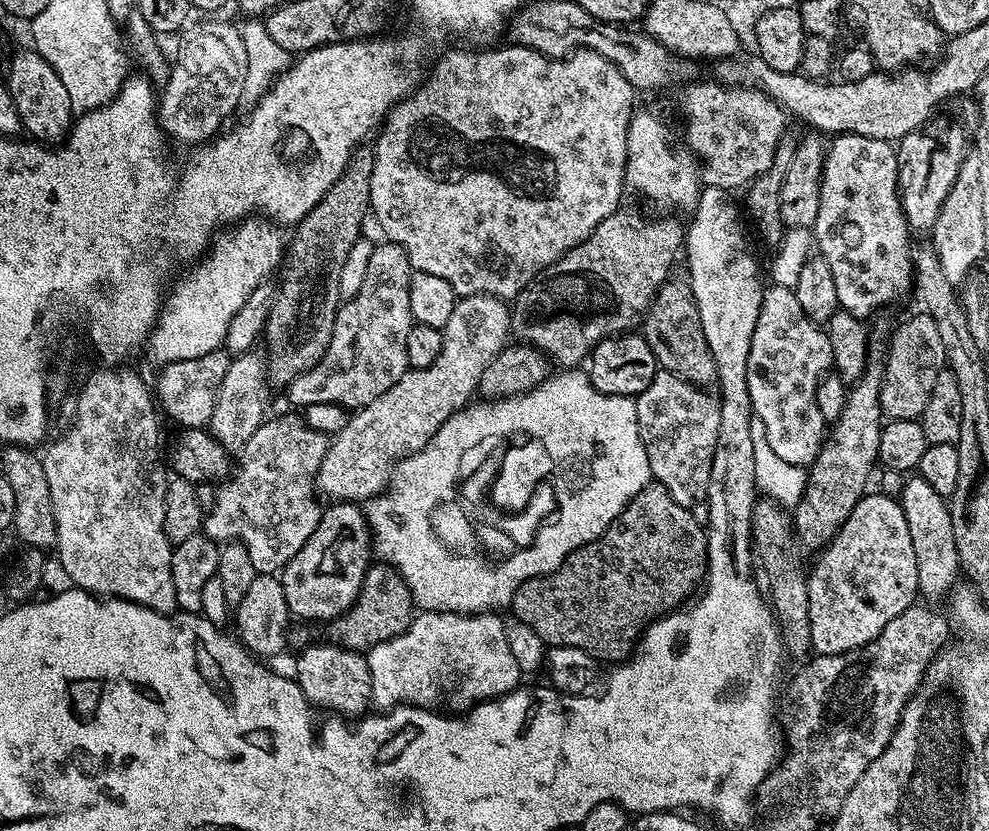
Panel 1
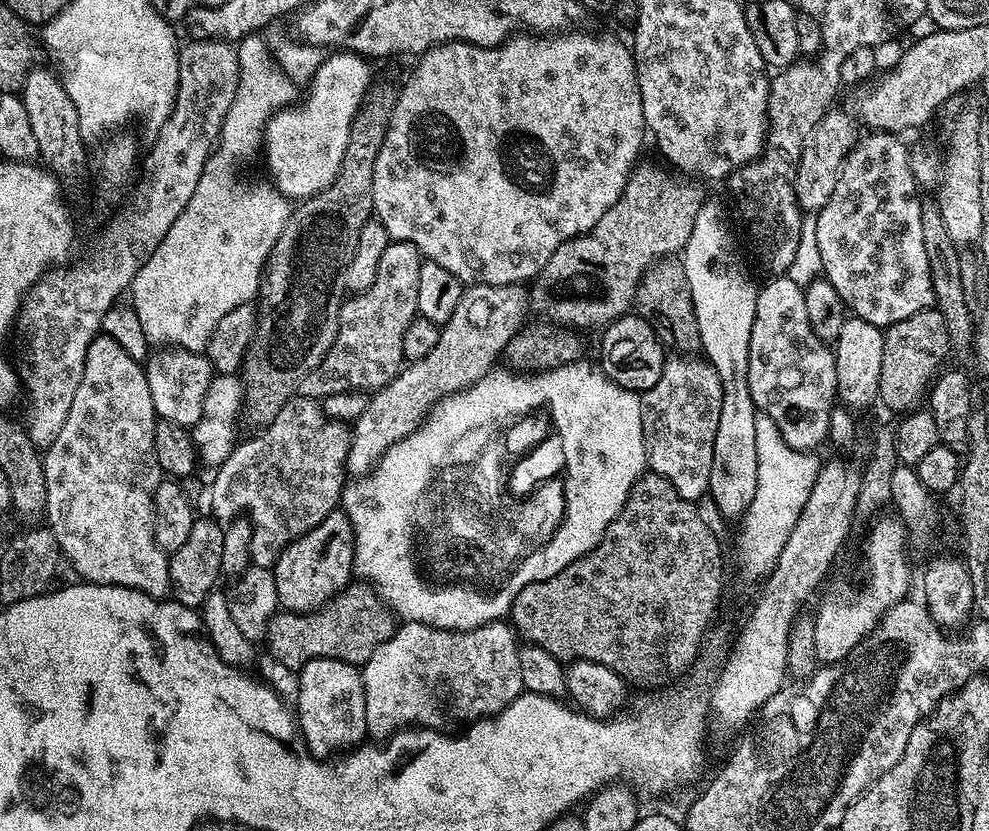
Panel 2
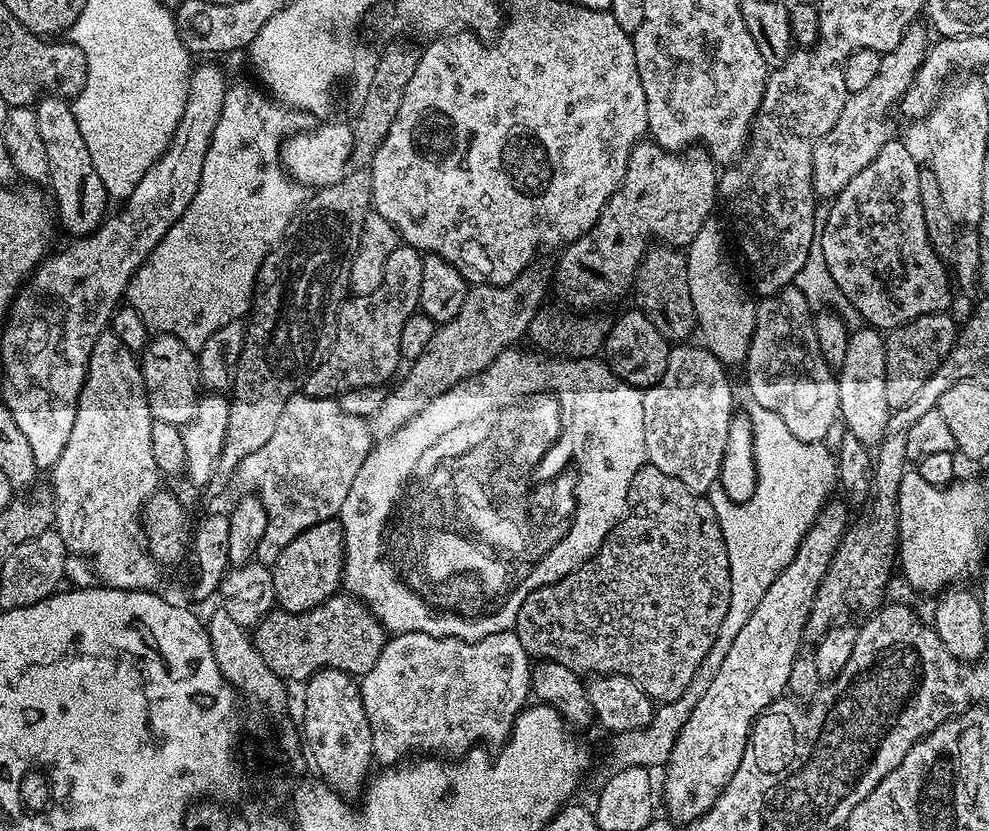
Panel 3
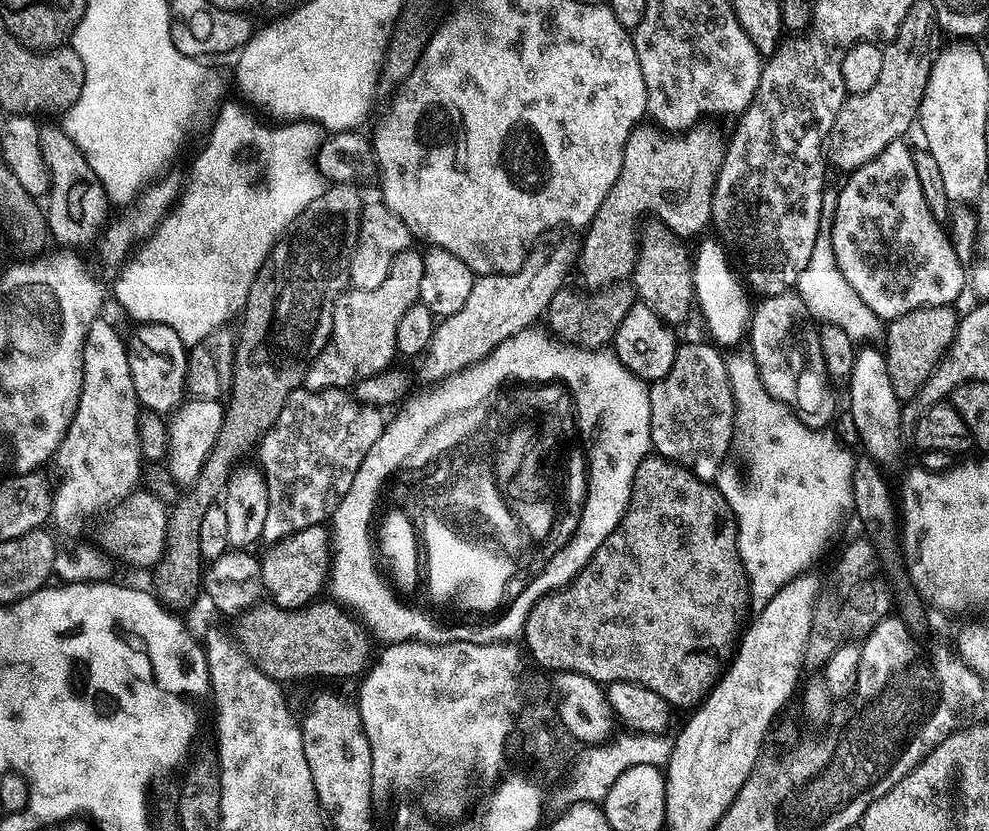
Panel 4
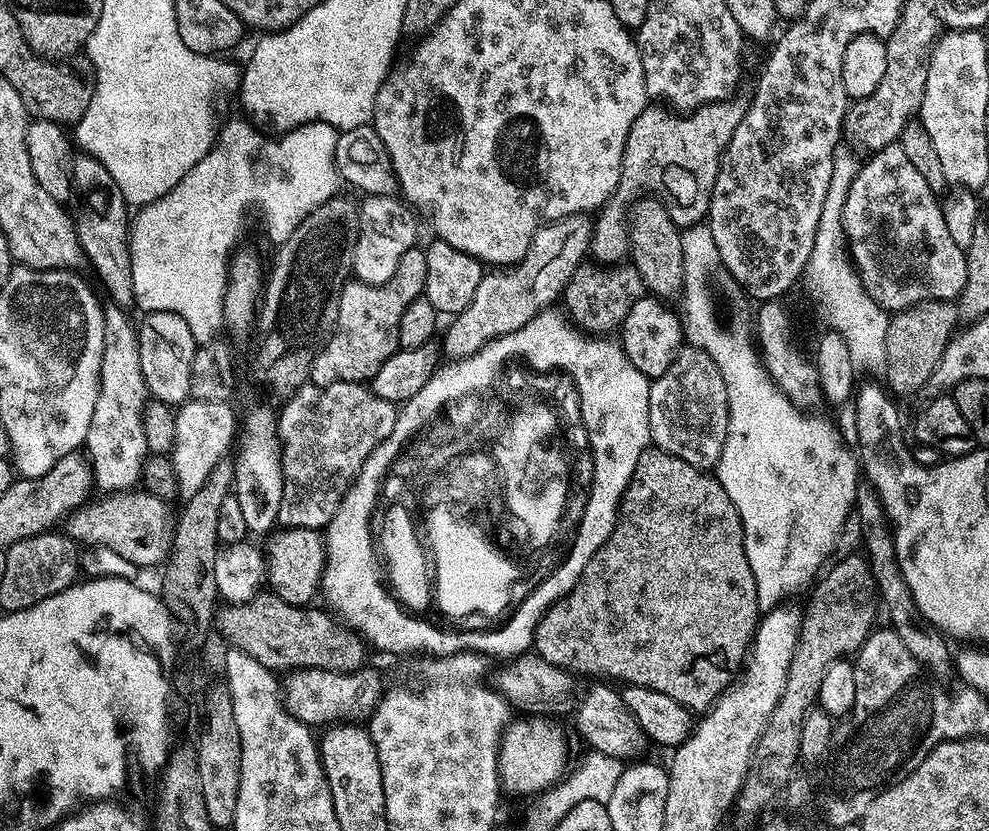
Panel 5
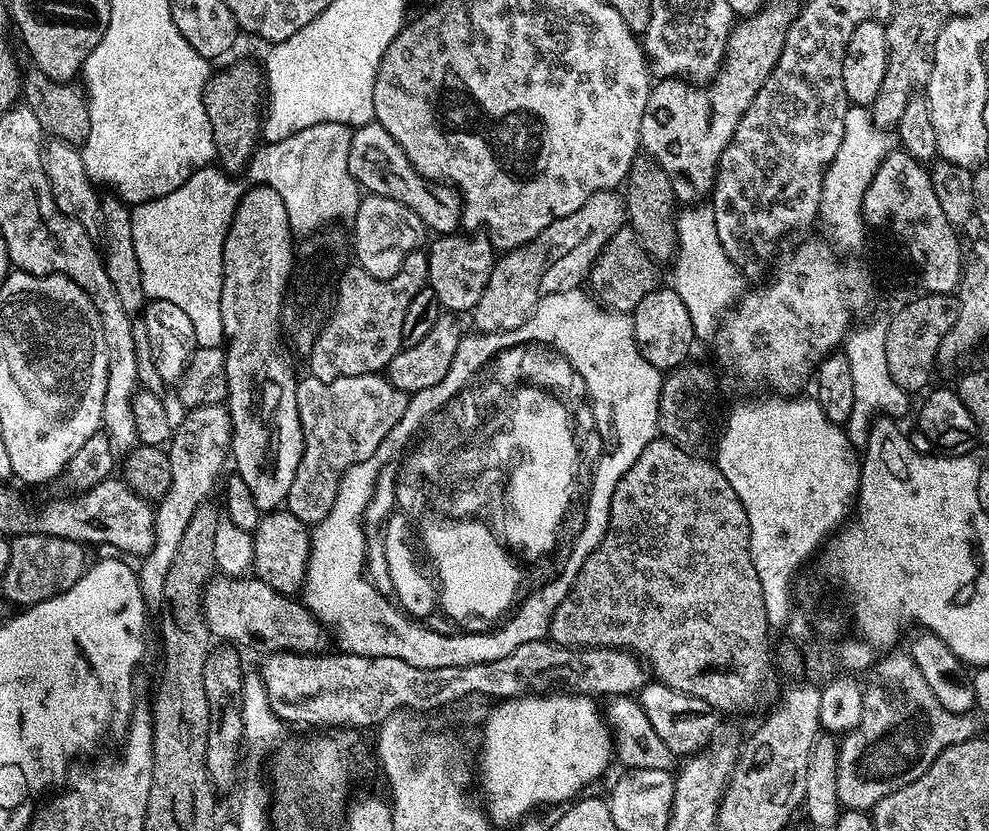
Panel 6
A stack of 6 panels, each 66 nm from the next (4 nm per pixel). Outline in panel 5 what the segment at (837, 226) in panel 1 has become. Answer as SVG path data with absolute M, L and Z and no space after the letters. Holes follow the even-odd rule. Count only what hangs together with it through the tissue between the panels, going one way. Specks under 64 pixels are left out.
M900 143L888 144L873 151L868 161L859 165L859 172L846 196L844 208L845 236L850 260L868 296L889 313L895 314L923 300L955 301L966 286L964 249L954 242L946 218L942 218L938 193L926 186L926 178L906 158Z

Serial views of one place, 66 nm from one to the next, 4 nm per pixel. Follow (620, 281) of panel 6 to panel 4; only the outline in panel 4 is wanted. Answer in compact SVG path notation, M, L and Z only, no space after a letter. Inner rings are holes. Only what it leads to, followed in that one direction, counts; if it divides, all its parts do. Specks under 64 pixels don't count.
M615 282L588 290L592 292L571 292L570 288L560 288L550 302L546 321L553 328L551 331L557 337L577 344L580 348L604 348L611 345L619 324L638 300L635 287L628 282Z

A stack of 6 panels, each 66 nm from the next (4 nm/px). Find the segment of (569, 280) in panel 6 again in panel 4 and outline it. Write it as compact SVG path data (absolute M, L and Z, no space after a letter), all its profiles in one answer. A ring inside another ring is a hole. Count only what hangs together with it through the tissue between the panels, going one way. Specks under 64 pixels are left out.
M560 240L557 244L548 244L545 248L533 247L526 262L517 270L507 274L491 276L477 275L474 290L470 298L462 305L458 314L443 317L437 323L436 333L432 335L432 344L427 355L432 360L423 361L422 376L432 382L444 382L448 377L457 375L486 358L499 344L506 342L514 334L533 327L536 320L545 315L558 290L565 287L568 271L573 271L578 260L577 241Z

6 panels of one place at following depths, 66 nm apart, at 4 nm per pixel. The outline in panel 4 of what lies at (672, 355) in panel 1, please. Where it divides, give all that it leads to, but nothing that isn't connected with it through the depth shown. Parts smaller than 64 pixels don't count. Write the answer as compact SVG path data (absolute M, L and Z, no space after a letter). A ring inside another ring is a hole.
M649 219L649 224L639 229L636 245L636 266L630 277L637 297L648 304L654 314L670 326L677 326L694 310L693 269L694 260L688 257L683 239L674 234L660 219Z

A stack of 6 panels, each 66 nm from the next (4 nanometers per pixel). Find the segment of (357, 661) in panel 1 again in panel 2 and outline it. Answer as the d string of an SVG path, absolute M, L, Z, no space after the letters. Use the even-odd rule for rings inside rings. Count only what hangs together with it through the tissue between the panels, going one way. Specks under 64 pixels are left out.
M314 658L298 669L298 676L294 715L309 753L317 758L328 758L331 752L340 754L365 743L368 723L363 671L338 658Z

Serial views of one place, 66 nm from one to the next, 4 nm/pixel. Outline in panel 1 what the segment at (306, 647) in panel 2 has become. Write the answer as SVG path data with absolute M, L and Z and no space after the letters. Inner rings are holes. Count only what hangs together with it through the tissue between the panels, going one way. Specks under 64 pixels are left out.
M376 562L364 576L364 585L356 601L341 616L327 625L331 643L340 644L355 652L367 653L375 644L386 642L402 634L410 626L414 615L412 595L400 573L390 564Z

